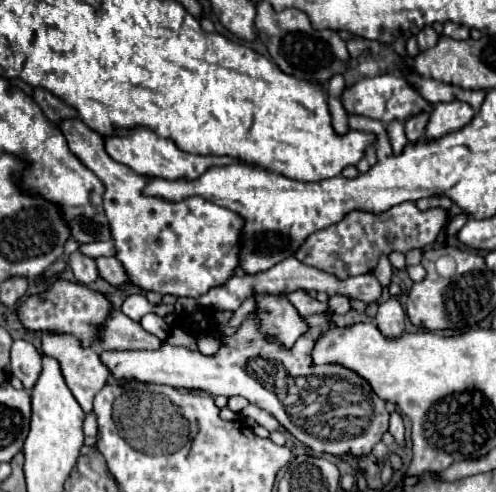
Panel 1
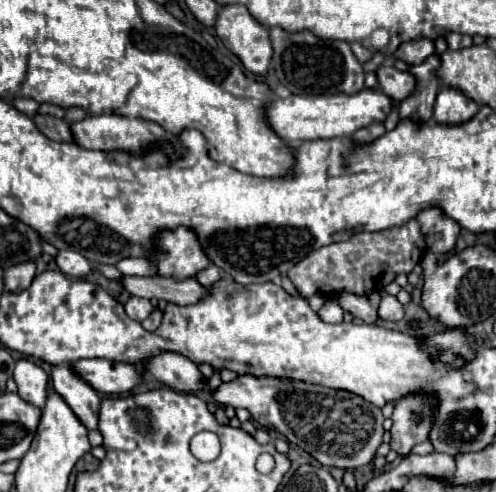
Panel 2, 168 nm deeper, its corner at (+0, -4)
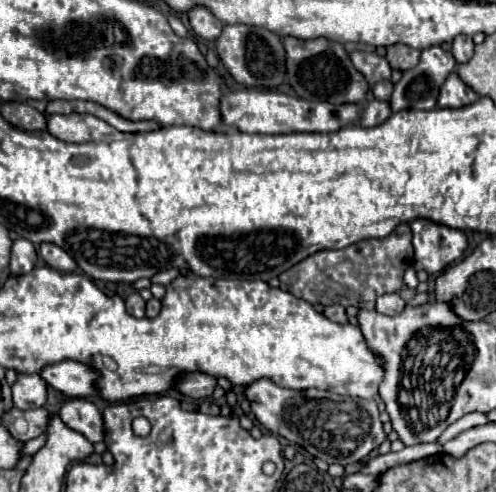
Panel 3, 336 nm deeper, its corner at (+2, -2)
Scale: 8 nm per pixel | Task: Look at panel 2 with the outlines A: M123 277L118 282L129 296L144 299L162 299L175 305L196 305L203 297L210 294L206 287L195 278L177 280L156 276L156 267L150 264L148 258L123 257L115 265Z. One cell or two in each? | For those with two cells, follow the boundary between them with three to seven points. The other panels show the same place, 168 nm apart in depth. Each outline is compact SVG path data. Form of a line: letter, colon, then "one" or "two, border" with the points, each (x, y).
A: two, border (123, 275), (139, 275), (155, 276)

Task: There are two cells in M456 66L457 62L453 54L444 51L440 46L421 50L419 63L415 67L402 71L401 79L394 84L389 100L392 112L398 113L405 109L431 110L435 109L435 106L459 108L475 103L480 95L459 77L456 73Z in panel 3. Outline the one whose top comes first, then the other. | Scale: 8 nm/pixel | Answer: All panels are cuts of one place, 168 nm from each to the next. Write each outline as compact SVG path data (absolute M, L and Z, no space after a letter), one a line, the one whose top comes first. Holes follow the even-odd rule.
M440 46L421 50L419 63L415 67L402 71L401 79L394 84L393 93L389 100L392 112L398 113L405 109L435 109L443 82L456 70L456 66L457 62L455 62L453 54L444 51Z
M454 70L443 82L437 101L437 106L442 108L459 108L471 105L479 99L471 87L459 77Z

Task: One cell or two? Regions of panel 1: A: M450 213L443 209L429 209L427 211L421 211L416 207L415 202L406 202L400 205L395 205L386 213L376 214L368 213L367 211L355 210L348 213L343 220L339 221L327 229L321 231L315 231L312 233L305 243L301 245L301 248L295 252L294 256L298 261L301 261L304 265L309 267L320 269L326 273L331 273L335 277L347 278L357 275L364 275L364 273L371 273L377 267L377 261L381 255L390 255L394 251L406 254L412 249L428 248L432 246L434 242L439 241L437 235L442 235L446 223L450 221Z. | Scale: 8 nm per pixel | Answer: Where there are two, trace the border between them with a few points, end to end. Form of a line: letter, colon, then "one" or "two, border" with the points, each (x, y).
A: one

